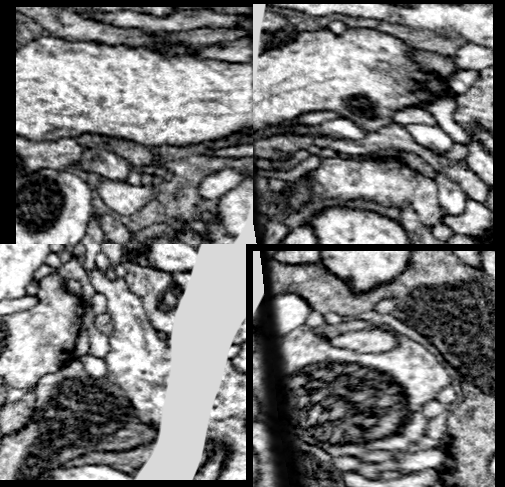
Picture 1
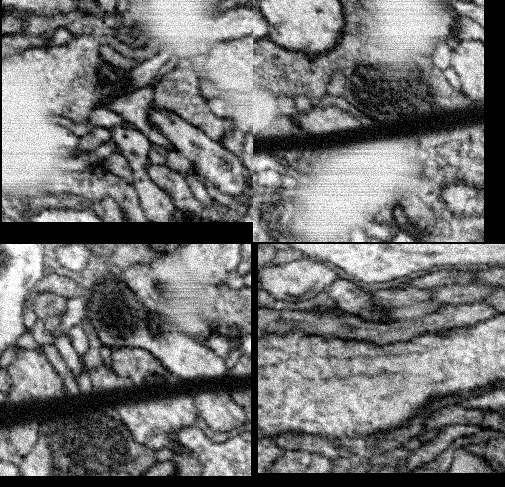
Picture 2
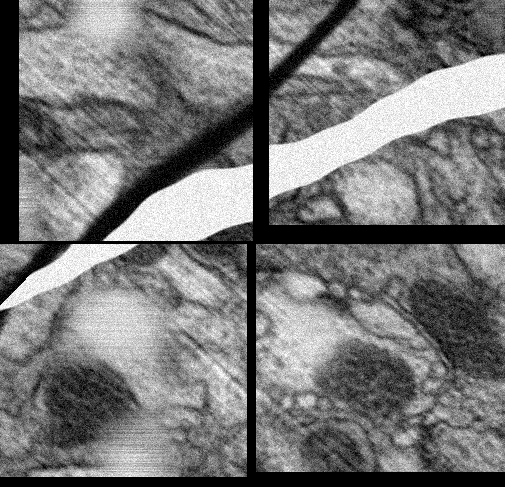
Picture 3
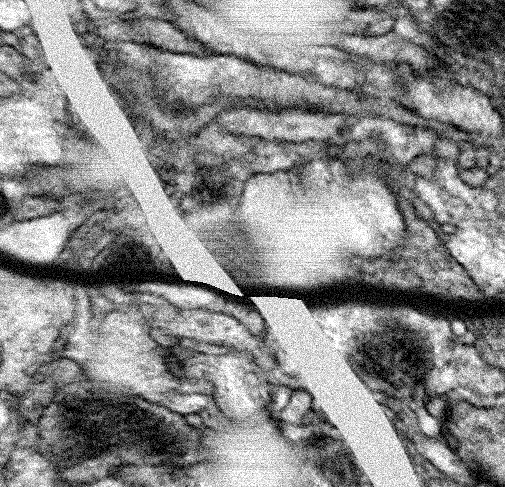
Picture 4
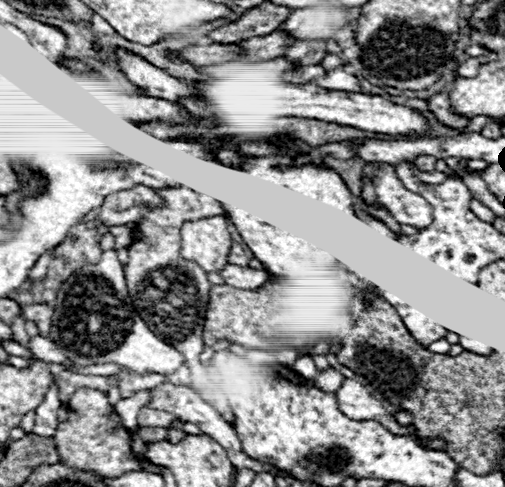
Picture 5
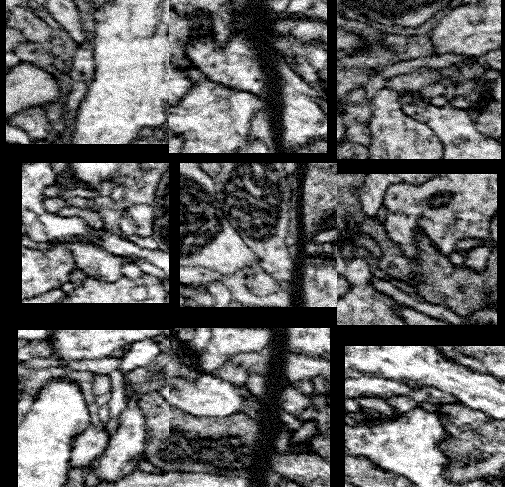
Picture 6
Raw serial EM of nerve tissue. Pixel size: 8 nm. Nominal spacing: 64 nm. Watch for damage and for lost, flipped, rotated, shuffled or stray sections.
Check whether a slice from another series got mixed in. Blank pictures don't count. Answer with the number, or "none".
none

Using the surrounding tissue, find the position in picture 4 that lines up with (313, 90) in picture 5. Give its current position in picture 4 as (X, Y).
(379, 61)

